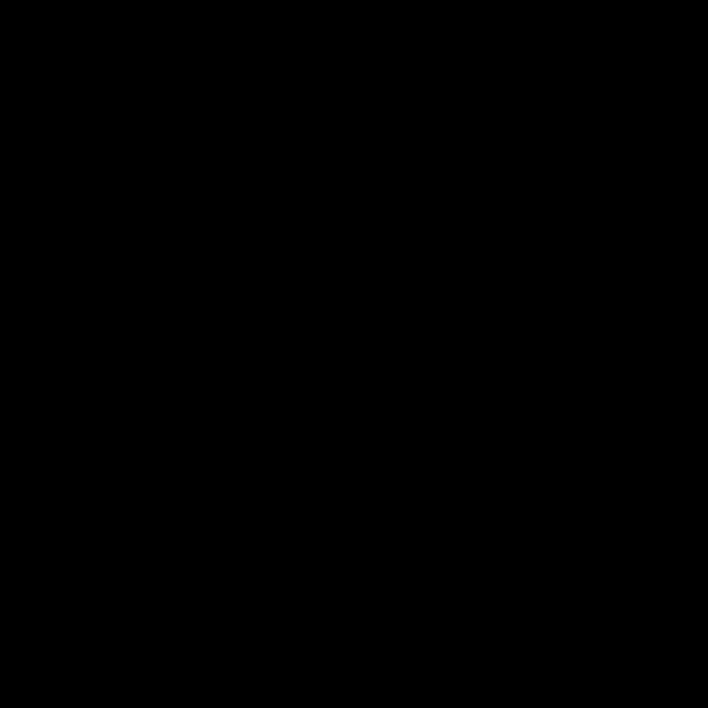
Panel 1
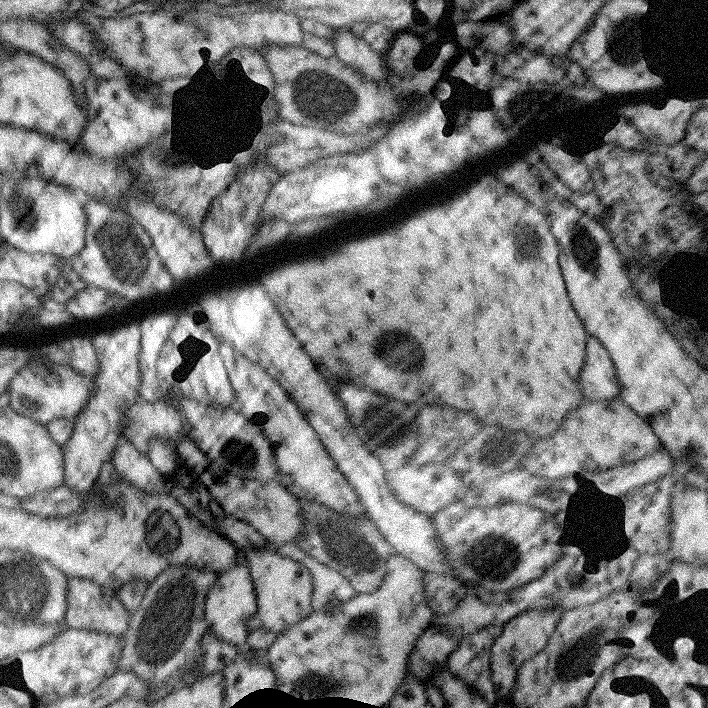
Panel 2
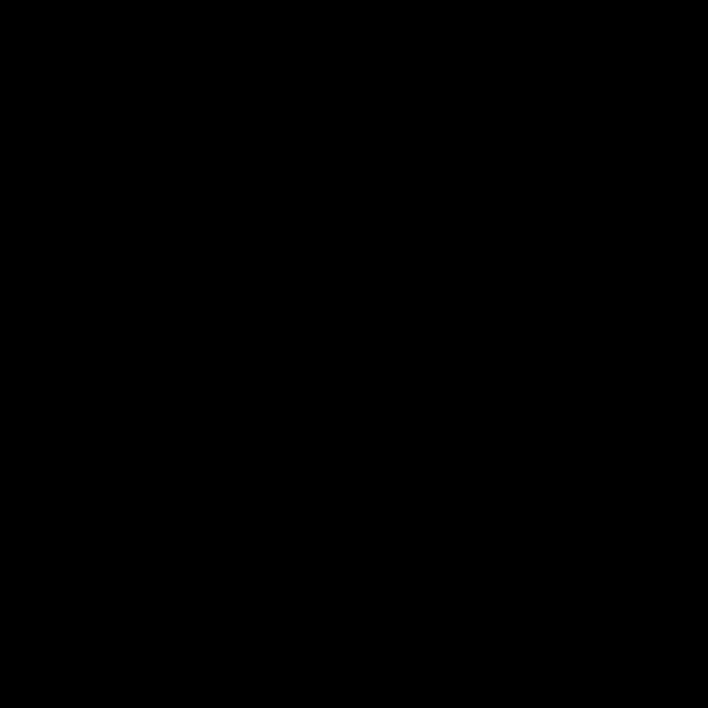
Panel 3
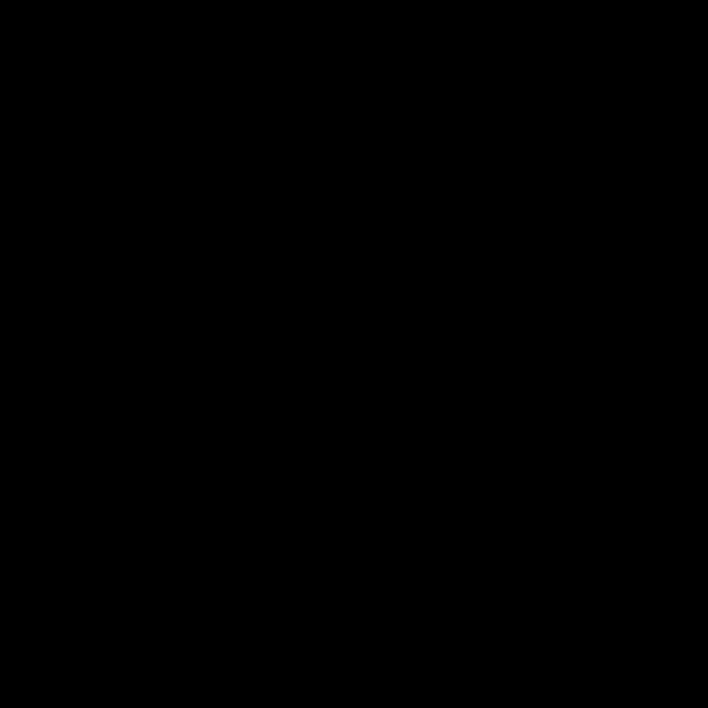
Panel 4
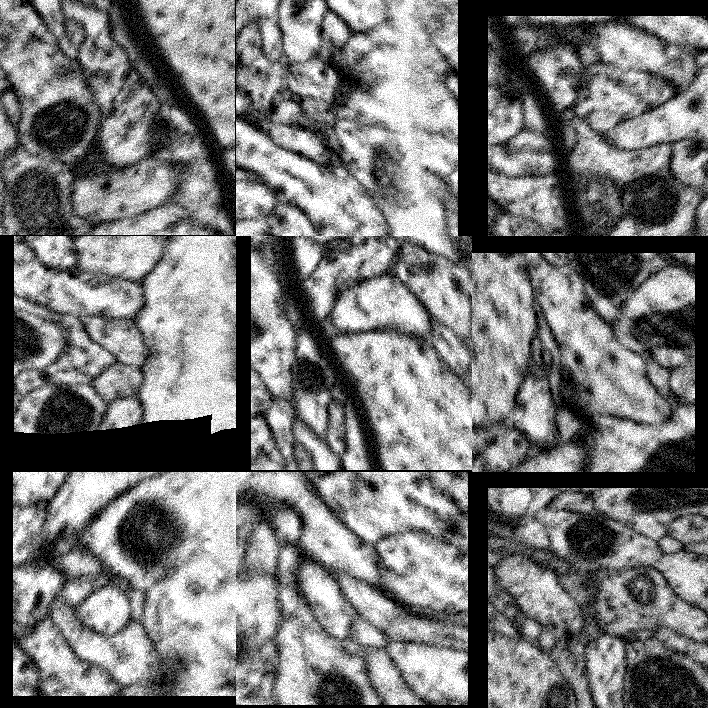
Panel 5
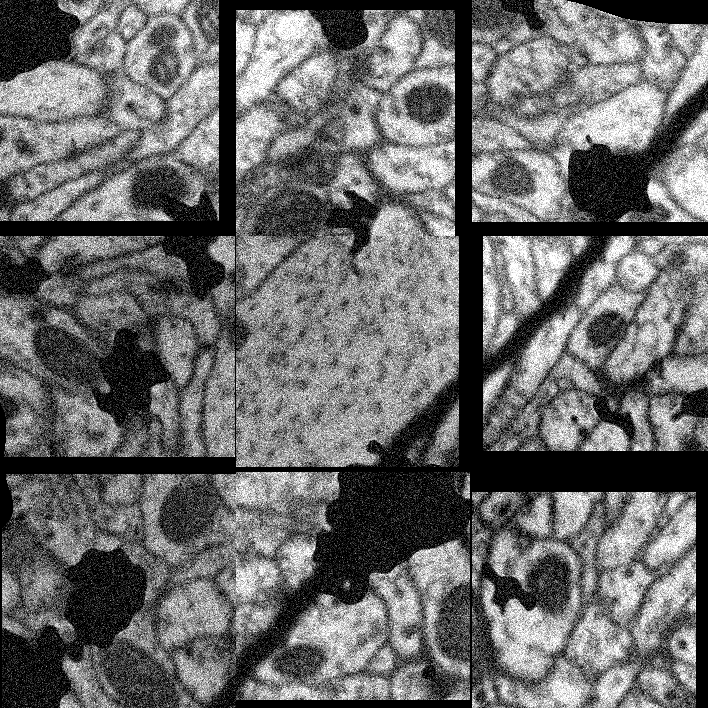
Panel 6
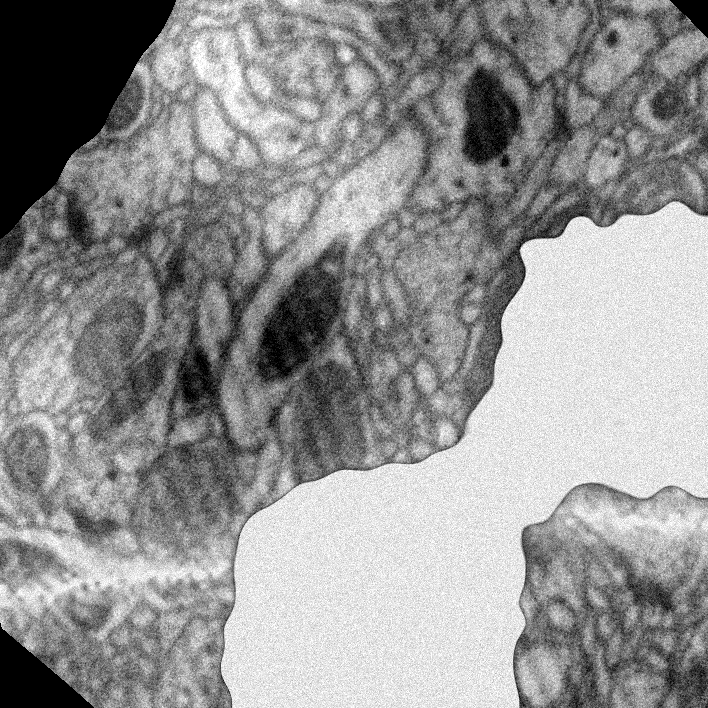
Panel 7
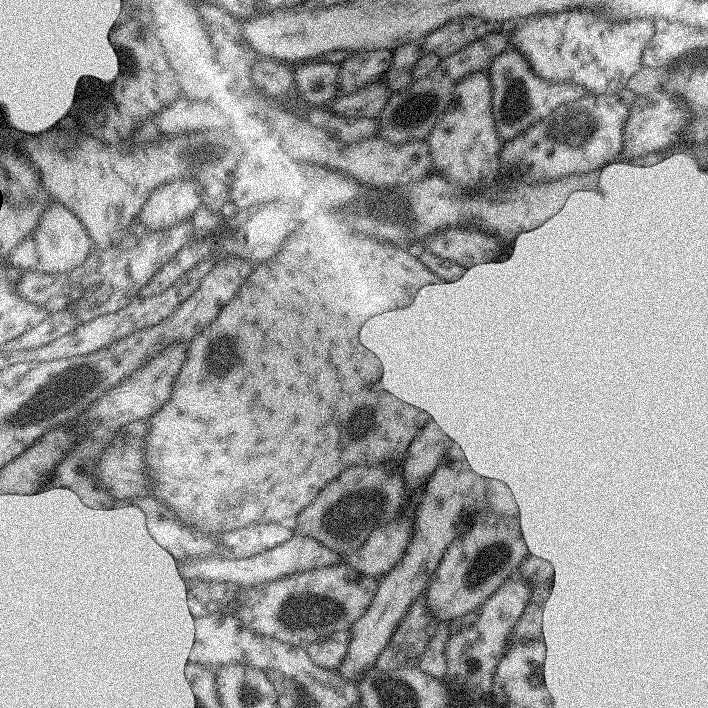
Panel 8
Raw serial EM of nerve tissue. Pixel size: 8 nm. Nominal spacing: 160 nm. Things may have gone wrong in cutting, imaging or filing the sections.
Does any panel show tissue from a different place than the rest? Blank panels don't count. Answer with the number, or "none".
7

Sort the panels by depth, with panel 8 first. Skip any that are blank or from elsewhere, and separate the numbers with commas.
8, 2, 5, 6

